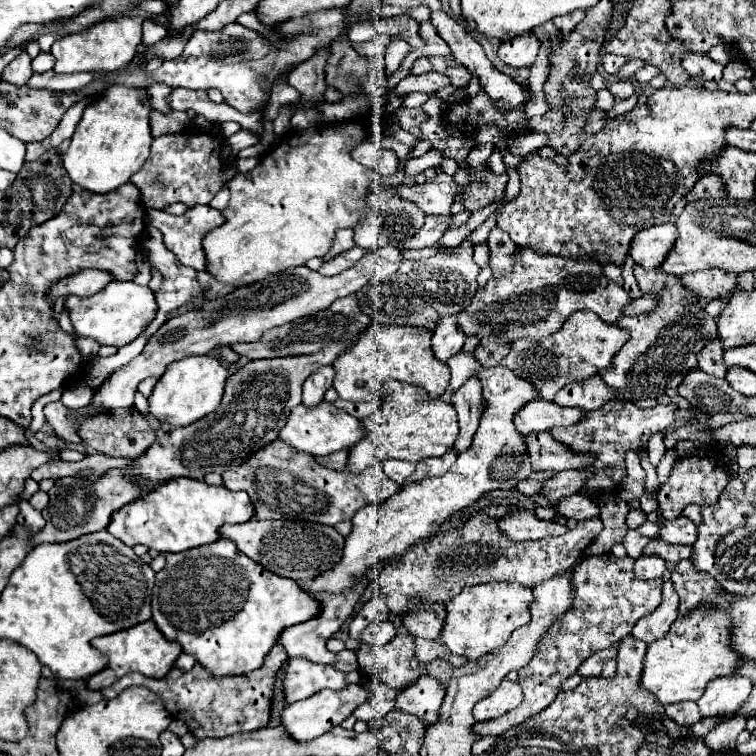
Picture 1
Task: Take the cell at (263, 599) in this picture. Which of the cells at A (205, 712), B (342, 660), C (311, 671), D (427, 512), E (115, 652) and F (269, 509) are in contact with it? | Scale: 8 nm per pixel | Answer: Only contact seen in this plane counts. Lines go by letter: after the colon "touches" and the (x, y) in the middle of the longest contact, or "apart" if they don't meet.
A: touches (236, 674)
B: touches (303, 621)
C: apart
D: touches (307, 593)
E: touches (165, 637)
F: apart

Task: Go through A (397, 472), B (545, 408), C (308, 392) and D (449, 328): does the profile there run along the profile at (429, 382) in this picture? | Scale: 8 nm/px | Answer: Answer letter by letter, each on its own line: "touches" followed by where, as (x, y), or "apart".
A: apart
B: apart
C: touches (334, 374)
D: touches (433, 351)

